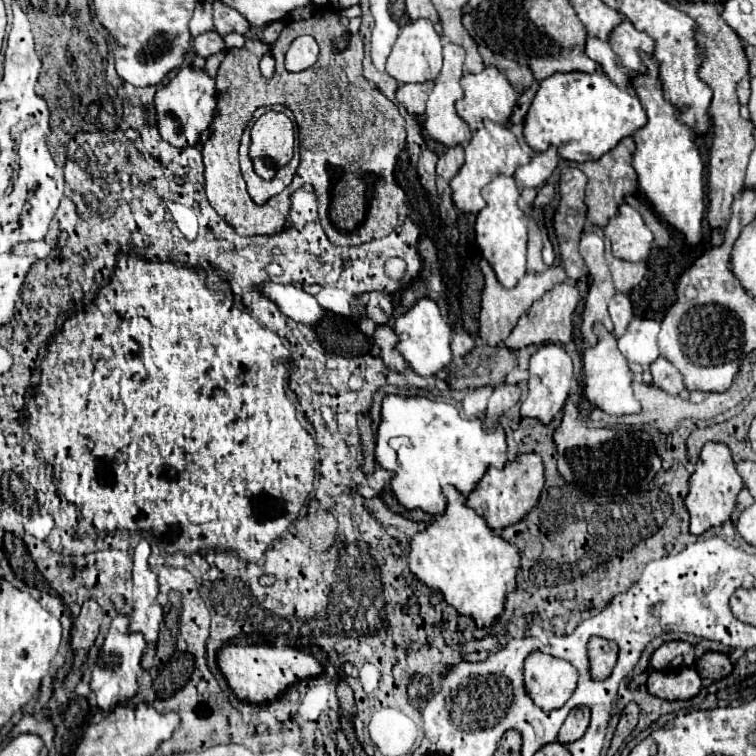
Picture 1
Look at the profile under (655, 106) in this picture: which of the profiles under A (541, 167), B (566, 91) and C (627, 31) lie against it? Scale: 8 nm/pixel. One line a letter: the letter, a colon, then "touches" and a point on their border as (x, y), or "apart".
A: apart
B: touches (642, 108)
C: touches (642, 73)

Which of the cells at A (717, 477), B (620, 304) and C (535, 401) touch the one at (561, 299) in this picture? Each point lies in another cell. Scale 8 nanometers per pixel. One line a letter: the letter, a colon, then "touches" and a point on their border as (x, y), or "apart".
A: apart
B: apart
C: touches (555, 343)

